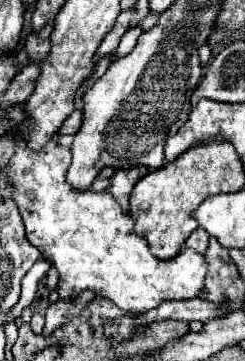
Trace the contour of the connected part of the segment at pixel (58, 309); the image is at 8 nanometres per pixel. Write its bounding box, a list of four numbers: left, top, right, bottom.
[44,292,94,336]

